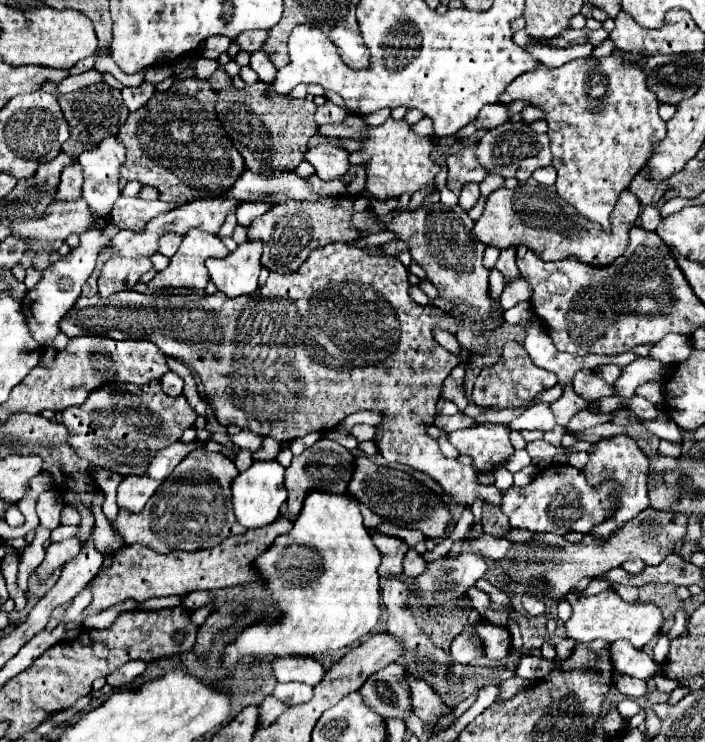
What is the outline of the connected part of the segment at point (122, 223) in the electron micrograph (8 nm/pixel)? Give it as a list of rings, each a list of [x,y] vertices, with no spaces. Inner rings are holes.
[[[120,196],[114,204],[110,224],[116,224],[118,228],[128,228],[128,230],[142,230],[148,220],[152,220],[154,216],[158,216],[162,212],[174,210],[176,206],[178,204],[174,204],[174,202],[162,202],[162,200],[146,202],[140,198]]]

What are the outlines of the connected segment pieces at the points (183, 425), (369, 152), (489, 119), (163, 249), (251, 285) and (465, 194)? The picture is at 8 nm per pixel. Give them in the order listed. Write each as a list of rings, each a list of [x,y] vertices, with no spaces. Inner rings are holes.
[[[152,380],[148,384],[148,392],[138,392],[138,386],[134,384],[120,384],[114,390],[94,390],[88,400],[82,406],[74,406],[62,412],[62,422],[66,424],[66,428],[70,430],[70,444],[72,448],[82,456],[88,458],[90,462],[94,462],[100,468],[112,470],[116,474],[122,476],[140,476],[144,474],[144,470],[148,468],[148,464],[152,462],[152,458],[156,456],[158,450],[174,444],[176,440],[180,440],[182,432],[190,426],[194,426],[196,420],[196,412],[190,408],[186,396],[166,396],[160,388],[160,380]]]
[[[388,118],[378,128],[366,126],[366,130],[368,130],[368,140],[362,140],[364,150],[350,154],[350,162],[358,164],[358,166],[362,166],[366,170],[366,190],[376,200],[386,202],[386,200],[392,200],[392,198],[400,198],[402,194],[414,194],[418,190],[426,190],[428,194],[432,194],[434,190],[438,190],[436,176],[440,172],[440,166],[430,158],[430,152],[434,148],[434,142],[430,138],[422,138],[422,136],[414,134],[410,124],[406,124],[404,120],[394,120],[394,118]]]
[[[504,104],[484,106],[484,108],[480,110],[478,118],[472,120],[468,126],[464,126],[464,128],[458,132],[458,136],[468,138],[468,136],[472,136],[476,130],[480,130],[480,128],[484,128],[484,130],[492,130],[492,128],[496,128],[496,126],[508,122],[508,120],[510,120],[508,106],[504,106]]]
[[[164,234],[160,236],[160,248],[158,252],[172,258],[176,254],[176,250],[180,248],[180,242],[182,242],[182,236],[176,236],[176,234]]]
[[[244,242],[226,258],[210,258],[206,262],[210,280],[216,284],[216,290],[228,298],[246,296],[258,290],[260,276],[260,242]]]
[[[466,184],[464,190],[460,192],[460,206],[468,212],[470,208],[474,208],[474,204],[478,202],[478,198],[480,198],[478,184]]]

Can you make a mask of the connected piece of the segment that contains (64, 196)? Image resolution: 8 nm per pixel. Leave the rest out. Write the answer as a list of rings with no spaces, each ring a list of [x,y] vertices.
[[[78,162],[74,166],[68,166],[62,176],[60,176],[60,186],[58,186],[58,194],[56,200],[58,202],[74,202],[76,198],[80,198],[82,190],[82,170],[78,166]]]

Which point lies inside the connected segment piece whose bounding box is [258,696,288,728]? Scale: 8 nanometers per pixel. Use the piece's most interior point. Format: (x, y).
(269, 709)

